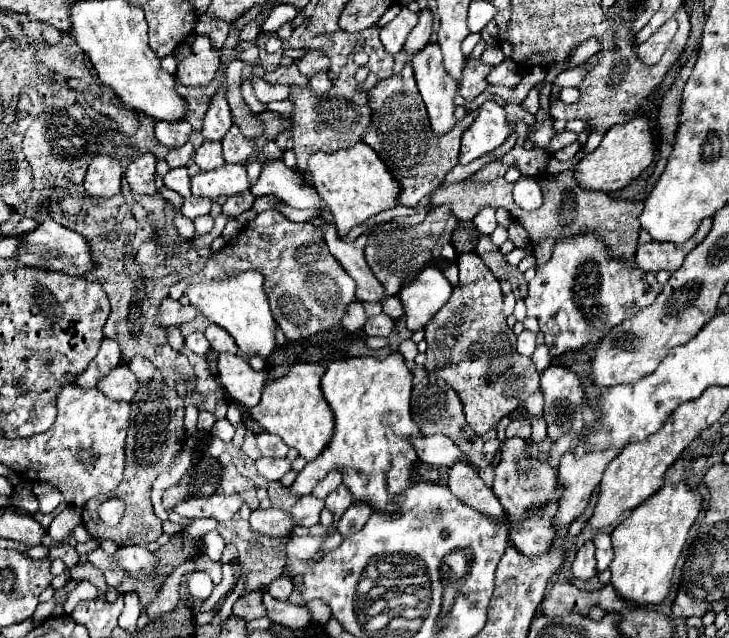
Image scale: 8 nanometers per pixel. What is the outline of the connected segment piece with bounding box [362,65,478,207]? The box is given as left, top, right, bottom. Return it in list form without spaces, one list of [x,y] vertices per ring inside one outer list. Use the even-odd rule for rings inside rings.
[[[406,65],[398,75],[384,79],[372,87],[368,91],[368,107],[372,111],[372,121],[362,141],[378,153],[392,177],[400,183],[400,195],[396,199],[398,205],[416,207],[422,197],[430,195],[436,187],[442,185],[446,173],[458,163],[460,137],[472,125],[478,110],[468,112],[446,135],[436,135],[430,127],[426,105],[416,89],[410,65]]]

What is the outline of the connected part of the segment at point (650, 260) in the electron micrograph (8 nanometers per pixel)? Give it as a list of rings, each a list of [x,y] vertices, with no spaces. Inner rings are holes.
[[[704,219],[698,227],[698,231],[682,245],[674,245],[674,243],[658,243],[658,241],[650,241],[650,243],[644,243],[644,245],[638,245],[636,249],[636,265],[642,269],[642,271],[670,271],[674,273],[676,269],[680,269],[684,257],[708,235],[712,227],[712,221],[710,219]]]

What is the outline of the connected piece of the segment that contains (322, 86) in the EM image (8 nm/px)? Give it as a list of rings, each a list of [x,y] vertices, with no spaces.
[[[318,71],[312,79],[310,79],[310,87],[316,89],[318,93],[326,93],[330,89],[330,79],[326,71]]]

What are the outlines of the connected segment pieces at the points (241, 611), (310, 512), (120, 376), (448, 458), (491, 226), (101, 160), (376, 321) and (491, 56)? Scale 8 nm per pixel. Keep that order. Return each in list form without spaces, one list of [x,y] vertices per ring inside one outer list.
[[[252,591],[242,595],[236,603],[234,603],[234,611],[236,617],[242,617],[246,621],[258,619],[258,617],[266,617],[266,609],[262,607],[262,591]]]
[[[304,495],[298,499],[298,503],[290,509],[290,515],[294,517],[296,525],[306,525],[312,527],[320,519],[320,511],[324,507],[322,499],[316,499],[312,495]]]
[[[122,363],[122,365],[114,367],[108,375],[104,375],[104,379],[100,379],[100,383],[96,387],[110,399],[130,401],[134,397],[134,393],[138,391],[138,381],[136,381],[134,373],[128,369],[128,365]]]
[[[418,435],[410,439],[416,455],[428,465],[450,467],[456,461],[466,461],[466,455],[446,435]]]
[[[482,207],[472,221],[474,221],[476,229],[480,233],[484,233],[484,235],[490,235],[496,229],[496,217],[494,217],[494,209],[492,207]]]
[[[104,153],[92,157],[84,177],[84,189],[88,195],[112,197],[120,191],[120,181],[122,181],[122,167],[114,157]]]
[[[380,313],[376,317],[368,317],[366,325],[364,325],[364,333],[366,335],[380,335],[380,337],[388,337],[388,333],[392,331],[394,327],[394,321],[386,315],[386,313]]]
[[[488,45],[479,61],[488,65],[498,65],[505,59],[504,54],[497,45]]]

